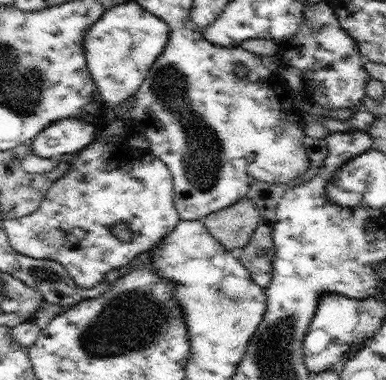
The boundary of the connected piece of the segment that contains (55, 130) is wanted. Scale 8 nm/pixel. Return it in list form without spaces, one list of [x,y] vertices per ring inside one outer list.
[[[66,118],[48,125],[31,141],[32,153],[58,158],[66,153],[79,152],[97,139],[99,129],[80,118]]]

